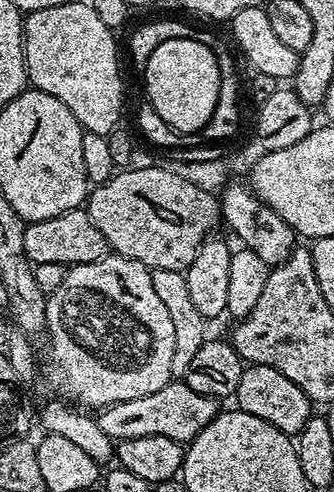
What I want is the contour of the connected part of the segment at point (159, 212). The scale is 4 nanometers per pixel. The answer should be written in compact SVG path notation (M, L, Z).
M150 163L142 170L123 168L115 172L103 185L95 185L88 193L88 212L90 221L104 235L107 246L117 256L127 257L144 263L147 269L164 271L185 271L202 242L211 236L210 228L220 221L220 201L213 192L202 190L195 183L173 174L169 167L157 169Z

